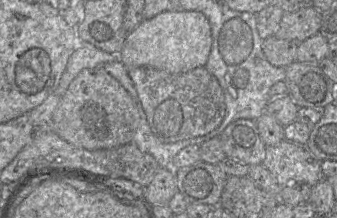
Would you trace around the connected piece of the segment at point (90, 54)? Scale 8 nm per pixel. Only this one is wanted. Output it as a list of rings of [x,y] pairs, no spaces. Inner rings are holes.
[[[78,41],[77,47],[70,56],[66,69],[53,93],[62,96],[80,71],[112,61],[120,61],[119,54],[108,53],[89,42]]]

